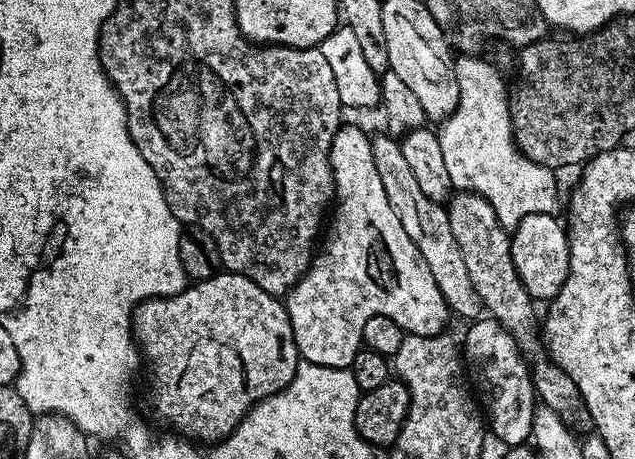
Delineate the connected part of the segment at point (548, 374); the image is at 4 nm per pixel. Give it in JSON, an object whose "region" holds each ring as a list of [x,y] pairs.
{"region":[[[458,191],[450,197],[446,208],[456,245],[460,246],[464,265],[467,266],[468,277],[471,278],[476,293],[480,294],[483,308],[516,341],[518,351],[529,365],[535,396],[543,406],[552,409],[570,430],[576,433],[589,432],[593,428],[591,413],[582,402],[582,394],[575,382],[554,363],[545,350],[540,319],[539,316],[537,319],[534,309],[535,302],[524,290],[519,274],[516,273],[509,232],[500,225],[492,205],[472,191]]]}

